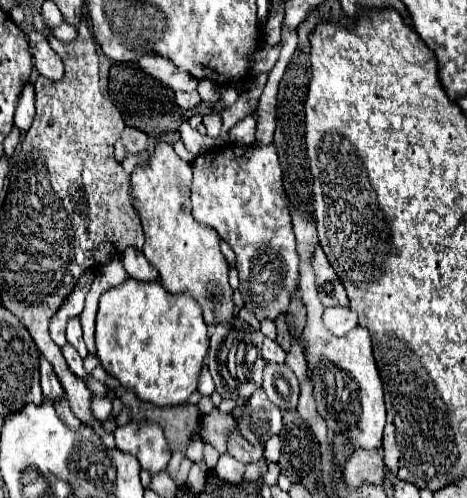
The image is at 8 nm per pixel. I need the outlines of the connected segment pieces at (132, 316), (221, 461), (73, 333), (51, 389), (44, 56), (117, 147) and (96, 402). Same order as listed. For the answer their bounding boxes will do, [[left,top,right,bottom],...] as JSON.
[[96,278,208,406],[214,454,244,482],[66,318,88,358],[40,358,64,402],[28,28,64,80],[114,128,148,162],[92,396,112,422]]

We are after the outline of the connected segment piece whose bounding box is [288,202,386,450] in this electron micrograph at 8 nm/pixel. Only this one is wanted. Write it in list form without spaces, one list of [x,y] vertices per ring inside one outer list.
[[[288,202],[292,228],[296,236],[296,250],[300,254],[300,286],[302,300],[306,304],[307,322],[304,330],[306,340],[306,362],[312,368],[312,386],[314,398],[318,404],[318,412],[328,424],[328,430],[334,434],[348,434],[356,446],[364,450],[374,450],[382,442],[382,430],[386,424],[386,408],[384,408],[384,392],[382,380],[378,376],[378,368],[372,356],[372,342],[368,330],[356,326],[346,336],[336,338],[324,328],[322,314],[324,306],[318,298],[315,274],[310,266],[310,258],[314,254],[316,244],[316,226],[312,220],[300,216],[294,206]]]

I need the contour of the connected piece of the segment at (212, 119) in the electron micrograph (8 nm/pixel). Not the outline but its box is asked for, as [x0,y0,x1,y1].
[204,114,220,138]

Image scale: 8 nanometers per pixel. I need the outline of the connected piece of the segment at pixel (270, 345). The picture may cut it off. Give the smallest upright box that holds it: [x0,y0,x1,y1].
[262,338,286,364]

